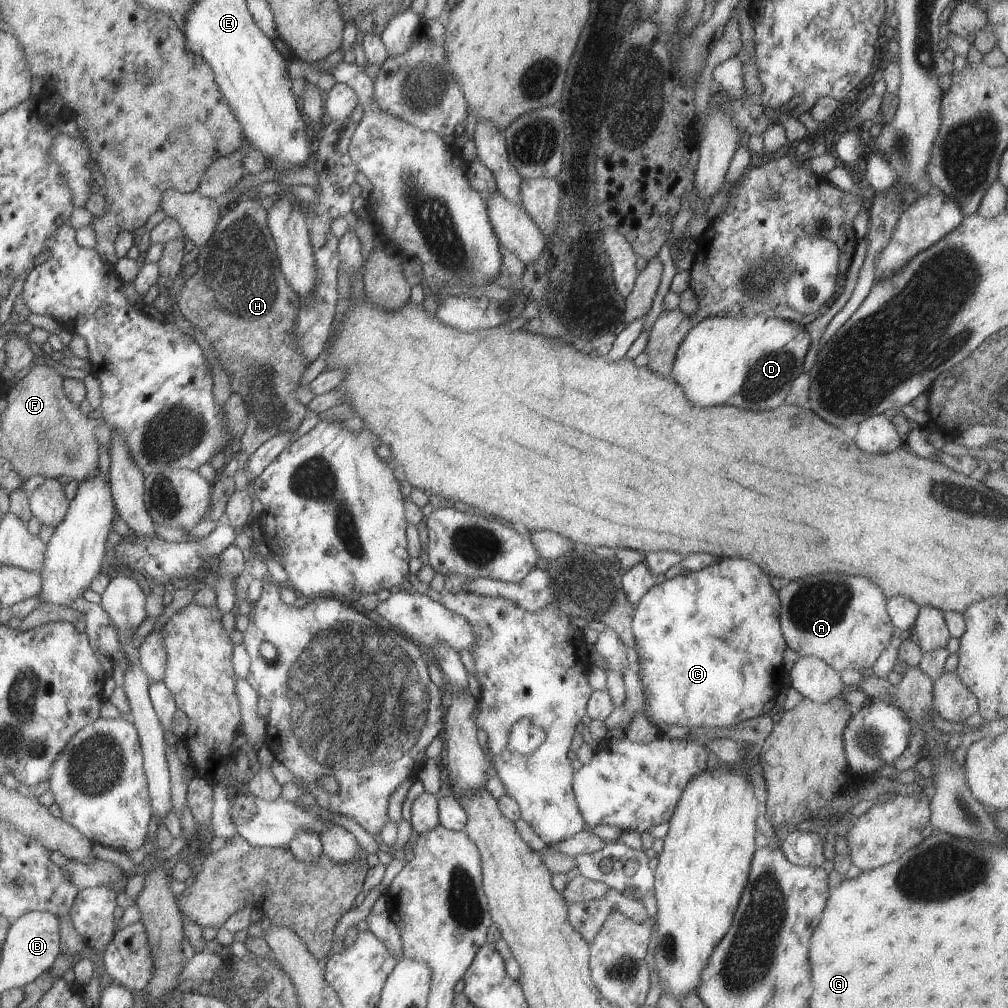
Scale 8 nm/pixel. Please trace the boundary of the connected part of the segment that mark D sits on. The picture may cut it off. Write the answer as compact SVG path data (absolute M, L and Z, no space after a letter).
M708 317L684 337L672 374L698 408L732 404L752 412L772 410L784 404L792 382L802 374L810 342L804 325L780 317Z

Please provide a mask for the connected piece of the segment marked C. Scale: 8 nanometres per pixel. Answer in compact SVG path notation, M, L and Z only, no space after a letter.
M722 560L722 562L716 562L712 566L692 571L687 576L677 575L674 578L666 579L661 584L652 586L642 596L638 606L635 606L635 613L632 617L632 632L640 664L637 673L640 677L640 682L642 682L644 698L646 698L646 710L638 710L638 713L643 712L650 724L656 728L660 724L687 728L692 726L722 728L736 726L745 720L762 715L764 705L770 700L775 700L776 696L778 696L778 690L785 688L787 671L784 668L782 656L784 656L784 650L788 646L781 629L780 613L781 600L778 592L770 584L770 576L764 574L750 560Z

